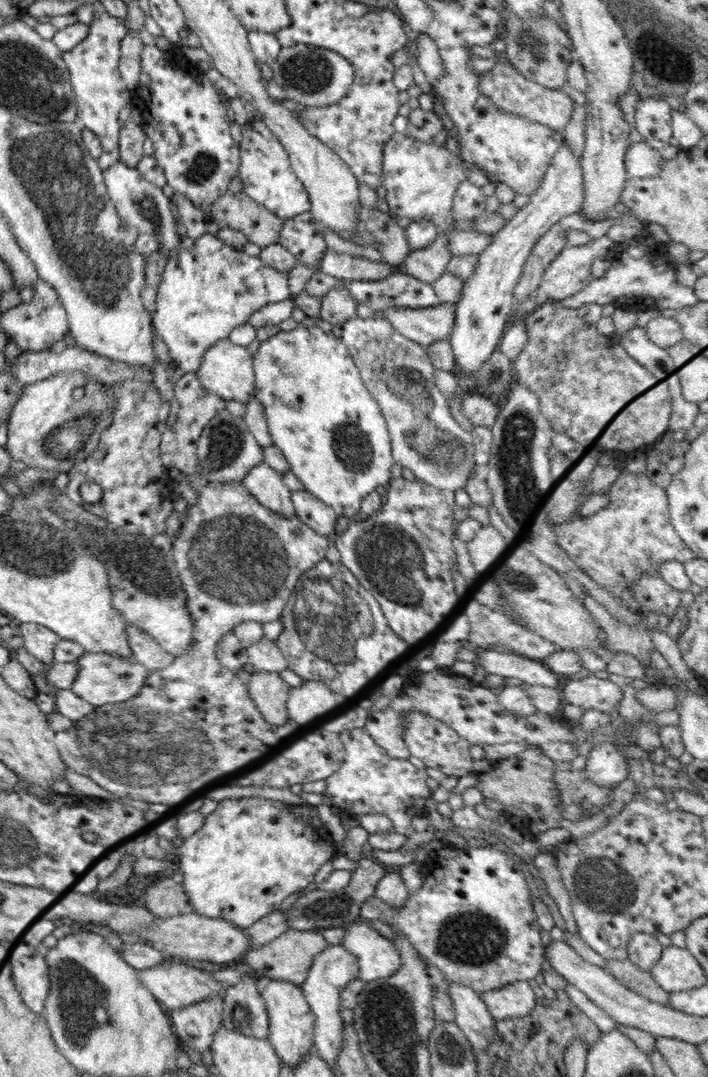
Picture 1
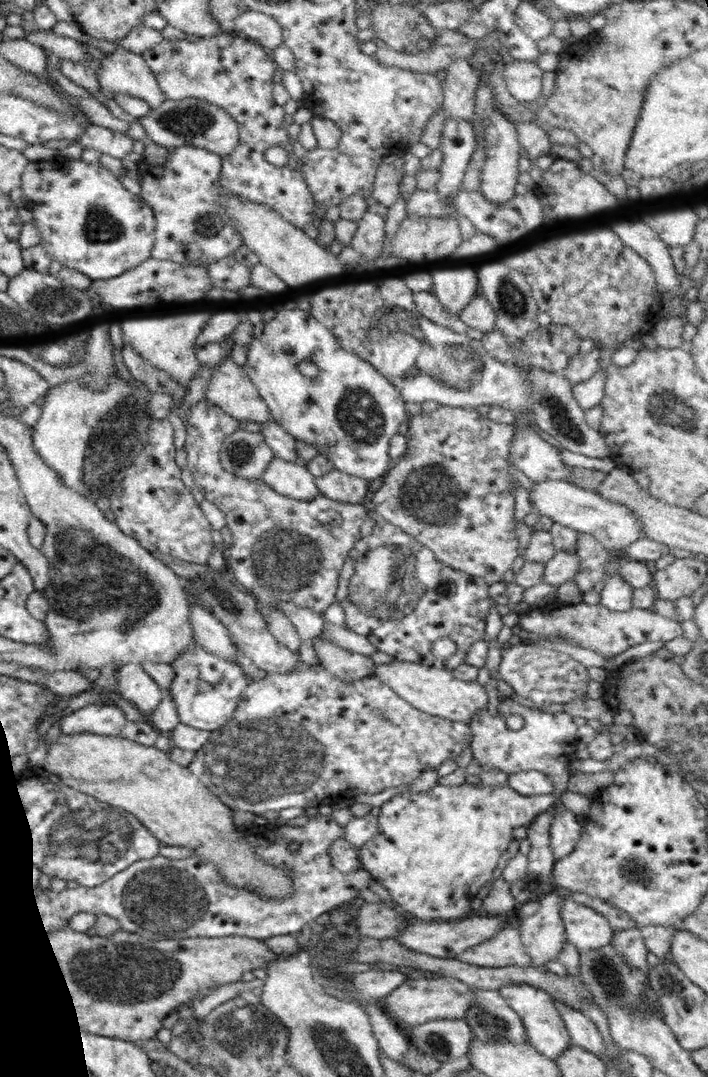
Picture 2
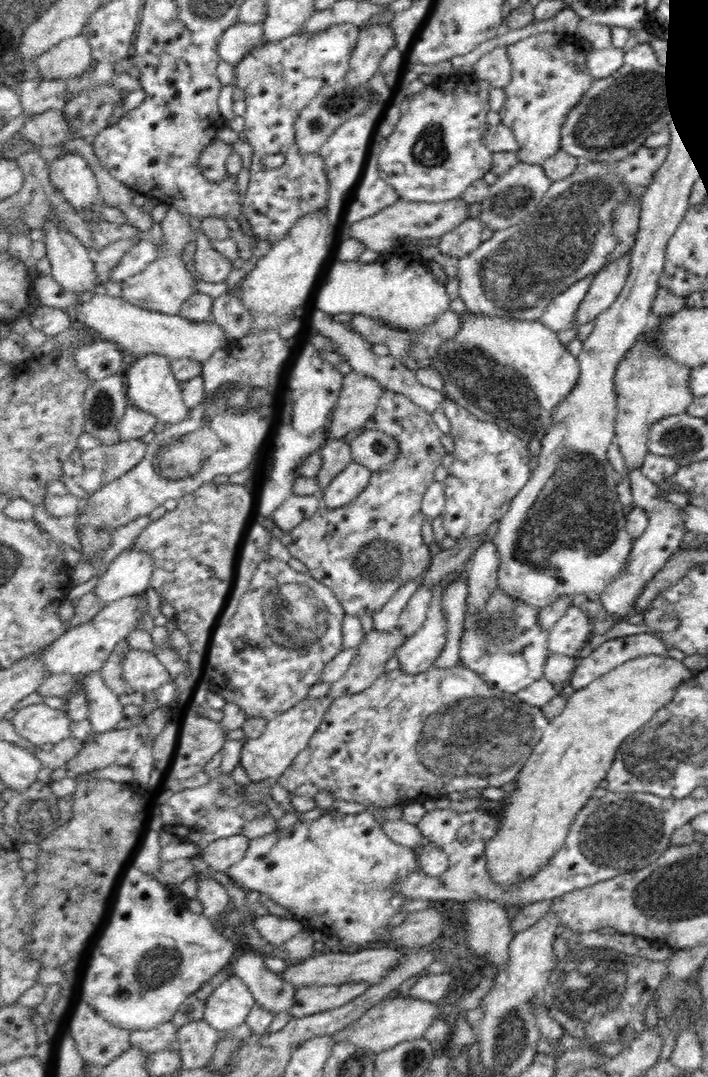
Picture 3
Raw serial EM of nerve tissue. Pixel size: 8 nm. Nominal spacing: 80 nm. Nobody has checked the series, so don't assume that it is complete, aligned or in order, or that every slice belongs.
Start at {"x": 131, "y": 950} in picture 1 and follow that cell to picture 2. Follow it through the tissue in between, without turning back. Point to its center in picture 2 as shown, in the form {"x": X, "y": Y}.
{"x": 375, "y": 983}

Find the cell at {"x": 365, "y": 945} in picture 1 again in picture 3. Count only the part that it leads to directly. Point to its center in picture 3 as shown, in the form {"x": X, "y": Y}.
{"x": 228, "y": 1003}

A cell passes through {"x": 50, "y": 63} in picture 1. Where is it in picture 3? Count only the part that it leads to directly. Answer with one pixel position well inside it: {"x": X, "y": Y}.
{"x": 612, "y": 119}

